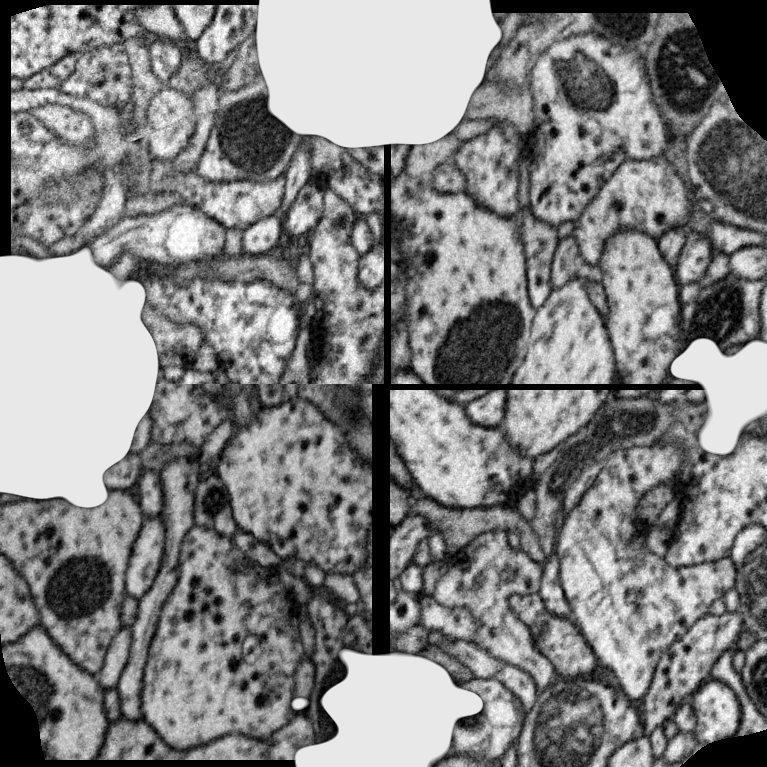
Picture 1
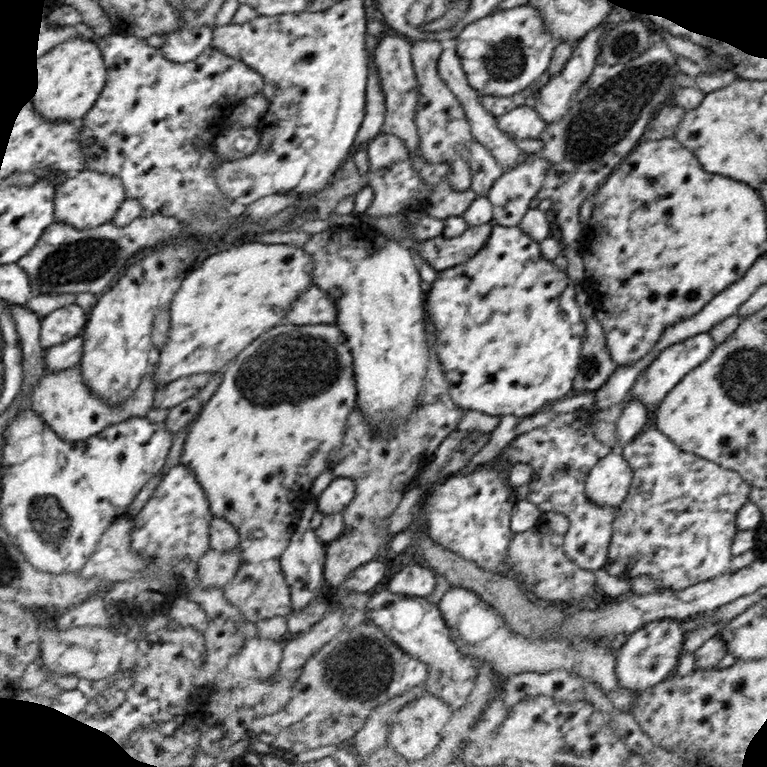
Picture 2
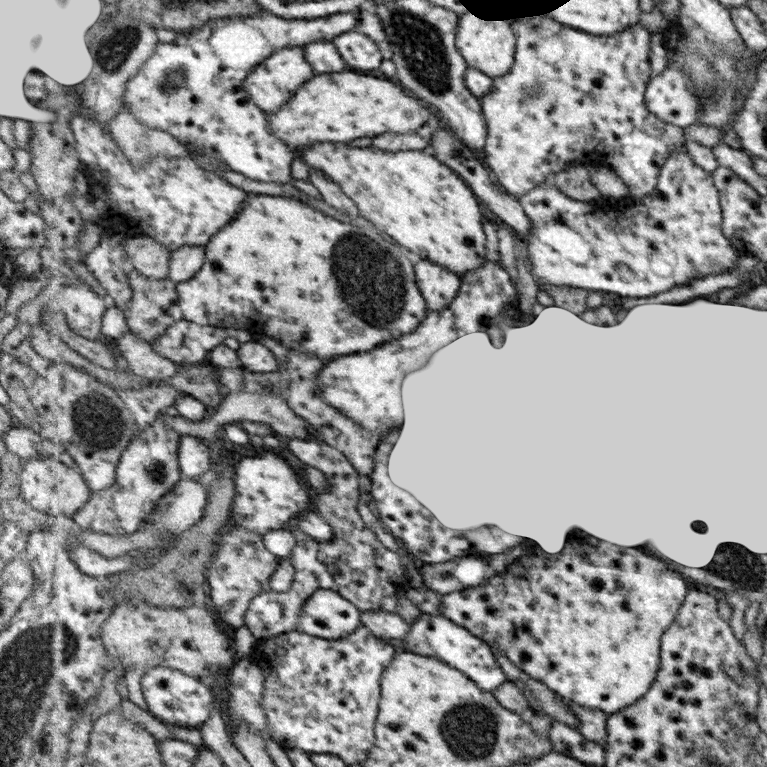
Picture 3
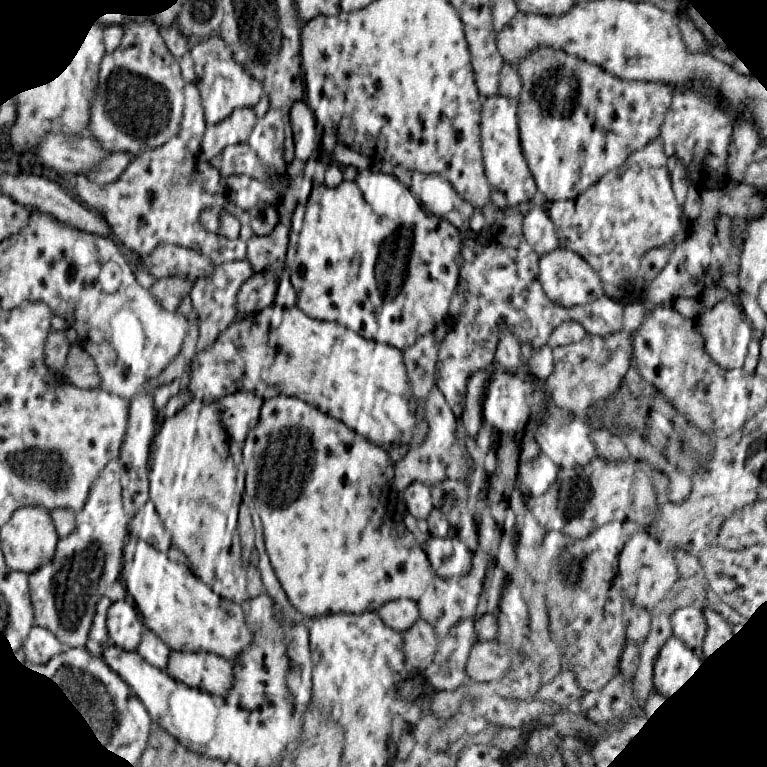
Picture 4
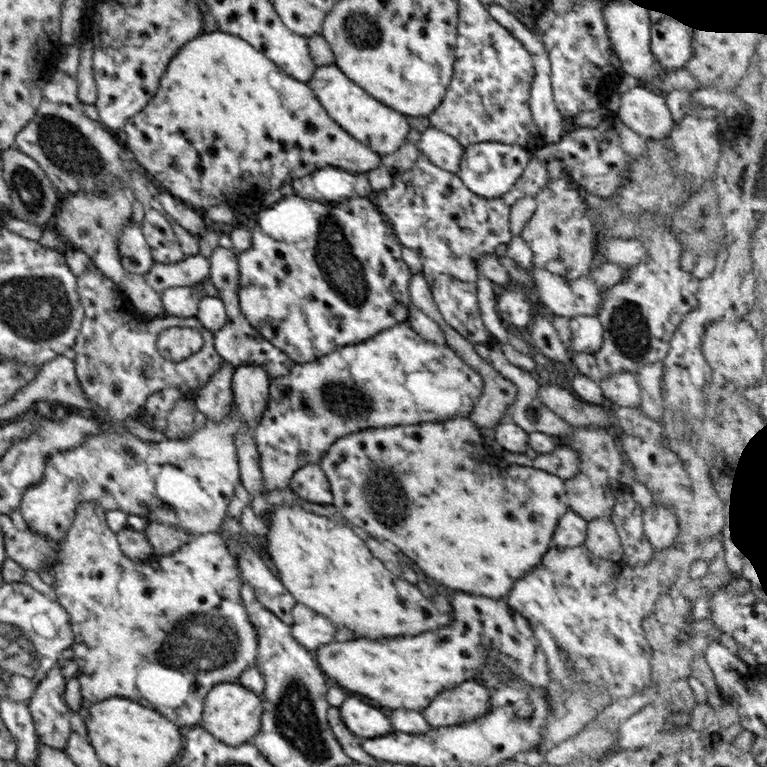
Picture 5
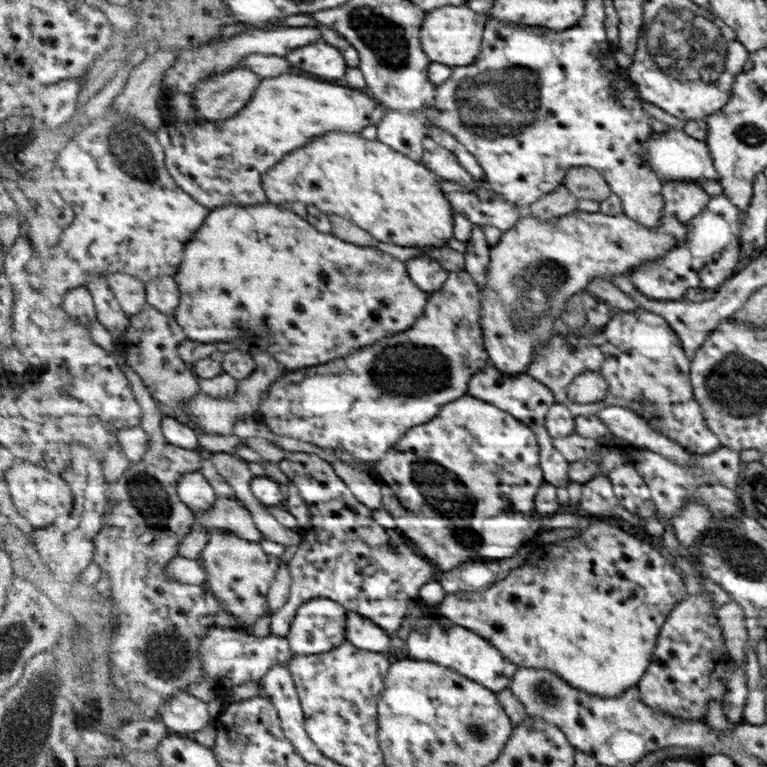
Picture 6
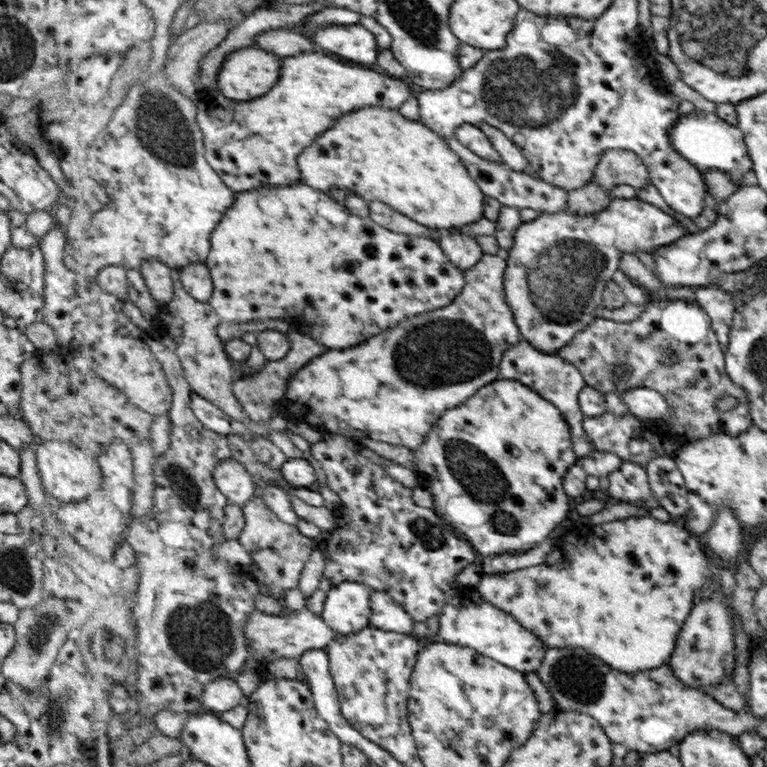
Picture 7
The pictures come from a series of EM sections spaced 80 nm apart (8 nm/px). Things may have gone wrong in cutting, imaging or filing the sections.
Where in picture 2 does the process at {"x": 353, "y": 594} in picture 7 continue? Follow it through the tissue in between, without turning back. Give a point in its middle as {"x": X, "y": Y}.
{"x": 609, "y": 482}

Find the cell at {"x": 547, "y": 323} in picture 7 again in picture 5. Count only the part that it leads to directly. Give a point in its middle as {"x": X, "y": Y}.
{"x": 187, "y": 483}

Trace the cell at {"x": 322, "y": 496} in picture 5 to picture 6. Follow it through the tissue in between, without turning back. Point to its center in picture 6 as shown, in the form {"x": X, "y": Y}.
{"x": 431, "y": 276}

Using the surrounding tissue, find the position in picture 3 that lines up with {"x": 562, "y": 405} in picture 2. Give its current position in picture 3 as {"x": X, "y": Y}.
{"x": 400, "y": 556}

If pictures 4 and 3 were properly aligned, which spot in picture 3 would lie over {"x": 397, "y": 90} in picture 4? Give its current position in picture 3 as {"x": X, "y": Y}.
{"x": 574, "y": 610}

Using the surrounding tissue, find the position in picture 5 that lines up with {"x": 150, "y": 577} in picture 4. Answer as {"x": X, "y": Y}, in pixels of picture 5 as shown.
{"x": 347, "y": 662}

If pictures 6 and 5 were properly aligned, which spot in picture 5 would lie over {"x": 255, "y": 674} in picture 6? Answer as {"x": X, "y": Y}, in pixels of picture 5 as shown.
{"x": 566, "y": 135}

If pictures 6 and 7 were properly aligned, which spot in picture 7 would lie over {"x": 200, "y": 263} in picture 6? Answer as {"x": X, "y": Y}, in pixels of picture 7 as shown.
{"x": 235, "y": 245}

